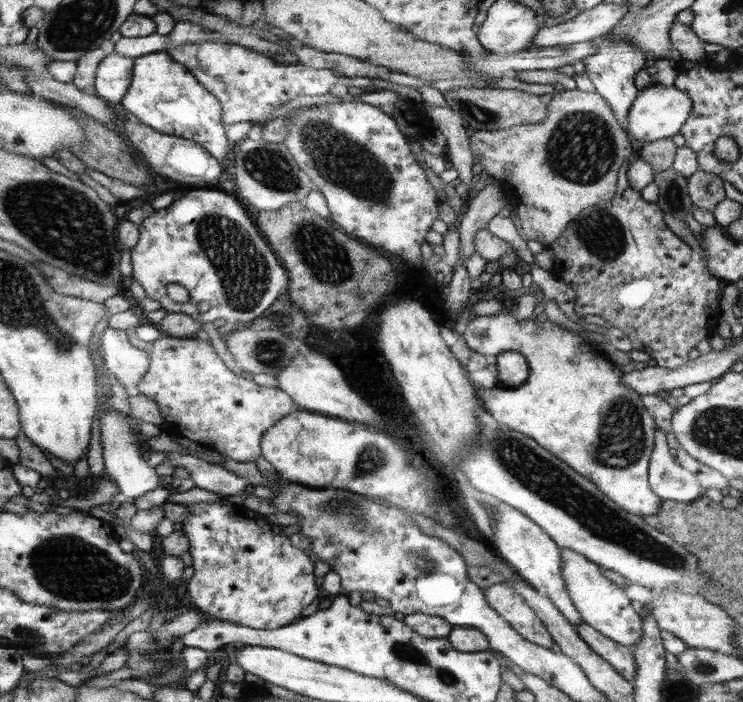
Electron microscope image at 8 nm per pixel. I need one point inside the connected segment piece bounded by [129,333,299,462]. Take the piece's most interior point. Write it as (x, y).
(195, 392)

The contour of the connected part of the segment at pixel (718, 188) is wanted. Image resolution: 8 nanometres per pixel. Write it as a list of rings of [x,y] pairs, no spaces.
[[[698,169],[698,172],[688,177],[688,196],[693,206],[714,212],[714,207],[726,199],[724,179],[714,173]]]

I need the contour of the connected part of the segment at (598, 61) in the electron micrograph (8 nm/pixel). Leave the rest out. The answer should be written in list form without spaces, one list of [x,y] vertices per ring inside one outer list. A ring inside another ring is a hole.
[[[600,38],[595,40],[595,43],[594,54],[588,54],[580,61],[584,63],[586,76],[594,84],[596,92],[606,99],[606,102],[613,108],[614,114],[617,115],[618,122],[621,123],[622,128],[625,128],[630,108],[641,92],[634,82],[634,77],[652,62],[651,56],[642,52],[642,48],[636,48],[634,44],[619,39],[606,41],[604,38]]]

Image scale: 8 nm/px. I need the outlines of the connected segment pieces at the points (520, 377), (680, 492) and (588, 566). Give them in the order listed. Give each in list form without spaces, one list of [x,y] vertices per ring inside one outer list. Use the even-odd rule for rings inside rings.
[[[504,352],[496,357],[499,386],[508,389],[518,388],[528,381],[531,371],[527,358],[522,353]]]
[[[658,430],[653,458],[649,461],[649,485],[662,501],[692,502],[704,496],[696,478],[676,464],[666,434]]]
[[[561,547],[561,552],[562,578],[565,579],[570,598],[582,614],[582,620],[608,638],[614,639],[614,642],[634,648],[640,642],[644,629],[642,629],[642,617],[632,607],[625,587],[619,587],[604,577],[599,571],[599,565],[585,555],[578,554],[578,551]]]

